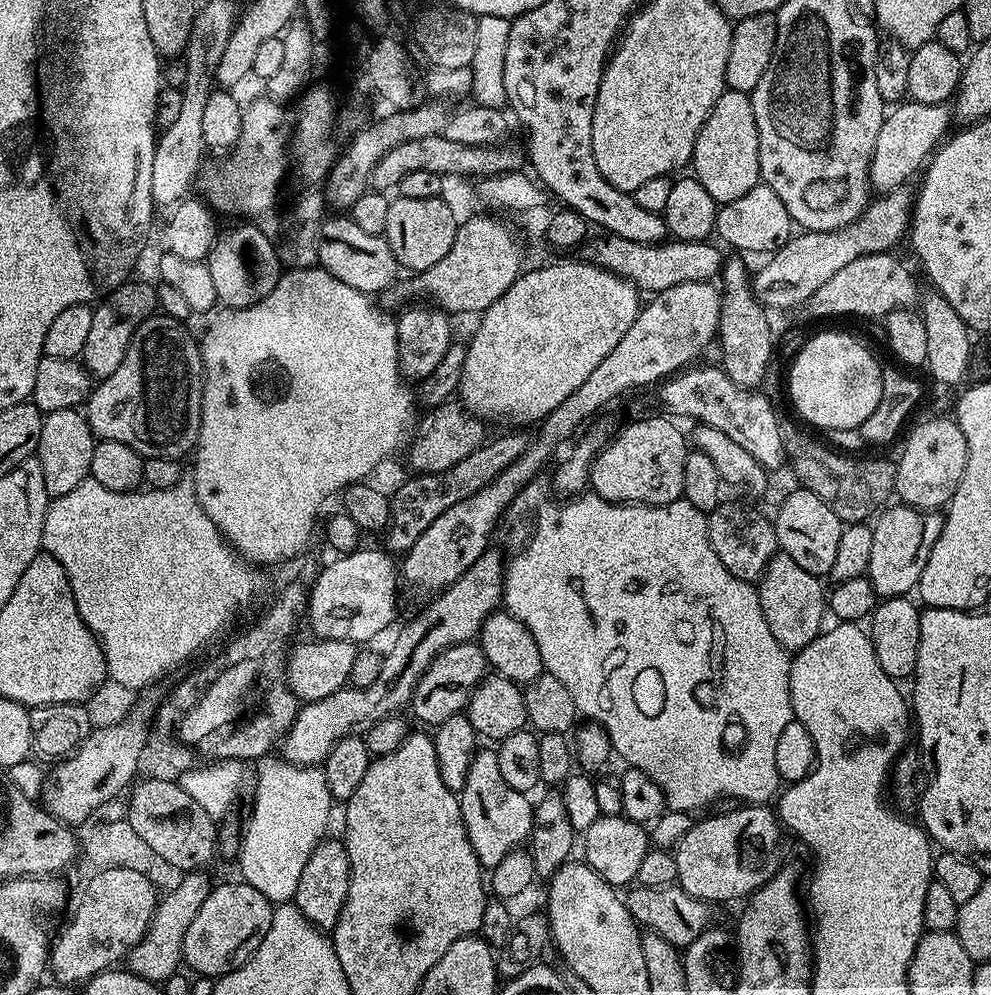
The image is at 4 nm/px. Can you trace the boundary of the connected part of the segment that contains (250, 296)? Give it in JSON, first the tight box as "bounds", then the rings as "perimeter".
{"bounds":[206,222,282,308],"perimeter":[[[240,222],[237,228],[228,228],[219,233],[214,242],[214,246],[210,250],[206,261],[210,274],[214,281],[214,290],[218,293],[218,301],[224,308],[249,308],[255,304],[261,304],[266,298],[266,294],[270,294],[270,290],[274,290],[274,286],[279,282],[282,275],[282,265],[275,253],[270,238],[264,232],[263,227],[257,226],[252,222]]]}

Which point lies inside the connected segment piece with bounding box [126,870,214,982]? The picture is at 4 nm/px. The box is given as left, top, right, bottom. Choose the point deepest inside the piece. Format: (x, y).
(155, 958)

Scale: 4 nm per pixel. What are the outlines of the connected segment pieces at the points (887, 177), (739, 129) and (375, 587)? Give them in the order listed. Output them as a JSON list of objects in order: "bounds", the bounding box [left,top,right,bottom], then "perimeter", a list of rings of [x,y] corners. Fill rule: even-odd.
[{"bounds":[868,100,954,193],"perimeter":[[[917,100],[899,103],[885,115],[882,130],[878,130],[878,142],[874,146],[872,165],[868,175],[871,187],[881,193],[900,190],[904,180],[919,173],[926,161],[935,153],[938,145],[949,135],[948,127],[954,124],[954,112],[948,104],[923,104]]]},{"bounds":[690,90,761,205],"perimeter":[[[725,90],[718,102],[714,102],[714,110],[710,110],[694,142],[690,168],[696,171],[693,172],[695,179],[706,186],[706,194],[710,194],[717,205],[734,202],[734,198],[742,198],[746,190],[761,183],[758,126],[754,122],[754,106],[749,93]]]},{"bounds":[306,548,398,646],"perimeter":[[[364,548],[361,552],[352,552],[349,556],[340,556],[337,560],[332,560],[321,567],[318,578],[314,582],[312,592],[308,595],[308,611],[306,613],[306,624],[312,627],[313,637],[316,640],[348,640],[350,643],[360,646],[363,640],[372,640],[379,632],[384,632],[392,624],[392,619],[396,616],[396,580],[398,584],[398,572],[392,569],[391,555],[387,551],[379,552],[376,548]]]}]

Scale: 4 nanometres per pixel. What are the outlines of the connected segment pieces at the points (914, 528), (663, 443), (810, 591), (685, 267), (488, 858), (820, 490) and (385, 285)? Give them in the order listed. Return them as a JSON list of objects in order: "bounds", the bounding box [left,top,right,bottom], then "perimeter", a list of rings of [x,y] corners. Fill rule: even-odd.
[{"bounds":[866,503,944,598],"perimeter":[[[902,503],[892,507],[885,507],[875,517],[876,524],[871,525],[874,547],[870,549],[866,575],[880,598],[908,596],[911,588],[920,584],[926,558],[930,558],[930,550],[934,550],[934,542],[938,542],[938,534],[944,525],[944,516],[939,511],[909,508]]]},{"bounds":[591,415,690,504],"perimeter":[[[661,415],[636,420],[605,443],[592,461],[591,491],[611,504],[669,504],[683,497],[682,474],[686,474],[690,444],[680,433],[680,424]]]},{"bounds":[758,551,826,654],"perimeter":[[[777,551],[758,581],[762,614],[770,626],[770,634],[778,638],[784,651],[789,654],[795,654],[814,642],[814,638],[825,627],[826,588],[820,584],[823,584],[821,577],[802,570],[802,566],[794,562],[794,558],[781,551]]]},{"bounds":[591,234,726,294],"perimeter":[[[611,234],[603,238],[605,240],[600,240],[593,246],[591,259],[606,271],[628,280],[644,294],[670,290],[670,286],[678,286],[682,282],[715,281],[721,275],[721,265],[726,259],[725,253],[720,253],[712,242],[702,240],[672,238],[667,242],[643,244],[630,242],[630,238],[618,238]]]},{"bounds":[458,751,533,869],"perimeter":[[[477,751],[466,774],[466,786],[462,786],[458,795],[470,846],[474,846],[474,854],[485,869],[499,866],[506,854],[517,851],[531,837],[533,801],[525,793],[506,786],[502,773],[498,771],[495,751]]]},{"bounds":[781,423,896,525],"perimeter":[[[781,423],[781,434],[787,463],[792,464],[793,474],[800,479],[799,487],[818,494],[818,498],[822,498],[822,502],[826,502],[826,506],[830,506],[830,510],[834,510],[845,525],[867,521],[868,515],[871,517],[877,509],[889,503],[888,495],[891,497],[896,487],[896,466],[891,459],[860,460],[864,458],[845,454],[829,446],[823,439],[820,441],[807,436],[803,432],[805,429],[796,424]]]},{"bounds":[316,214,398,294],"perimeter":[[[336,214],[333,220],[325,219],[319,225],[316,244],[319,267],[325,268],[338,282],[354,286],[354,290],[377,294],[387,293],[397,283],[398,265],[387,240],[378,234],[364,232],[347,215]]]}]

